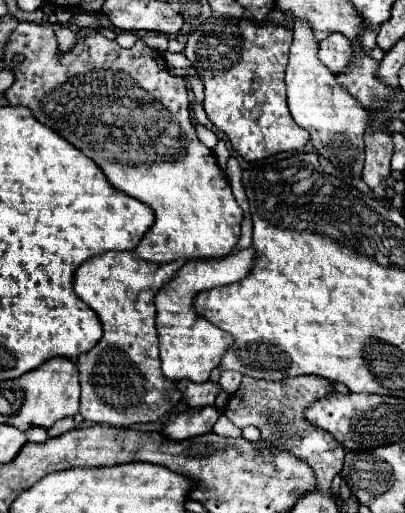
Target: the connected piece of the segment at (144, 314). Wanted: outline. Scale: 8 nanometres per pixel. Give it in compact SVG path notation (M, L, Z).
M104 252L90 260L86 260L74 274L74 292L80 300L84 300L100 318L104 336L102 340L86 354L76 358L80 370L82 398L80 398L80 414L86 422L92 424L110 424L110 426L130 426L138 422L156 422L166 412L170 412L180 398L176 390L176 382L168 380L160 370L158 358L158 332L156 332L156 308L154 296L156 292L182 268L184 258L174 260L170 264L152 264L140 258L134 258L132 252Z

